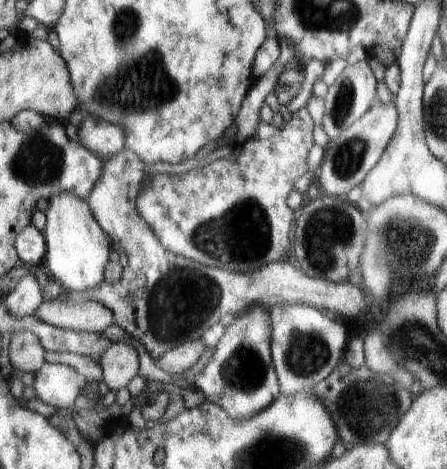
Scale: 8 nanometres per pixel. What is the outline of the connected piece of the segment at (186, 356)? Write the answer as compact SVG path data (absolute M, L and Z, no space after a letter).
M201 339L194 340L168 351L160 359L156 359L155 364L170 375L182 376L184 371L190 369L200 359L205 348Z

